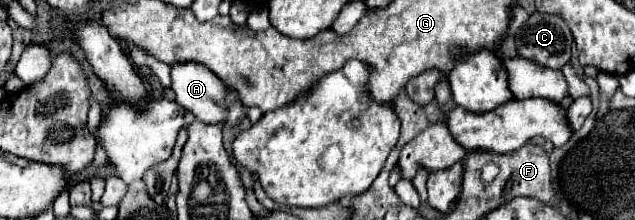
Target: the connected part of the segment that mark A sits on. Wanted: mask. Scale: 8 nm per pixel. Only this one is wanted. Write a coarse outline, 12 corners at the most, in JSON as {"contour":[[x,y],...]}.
{"contour":[[172,65],[176,101],[198,121],[226,121],[226,85],[204,65]]}

